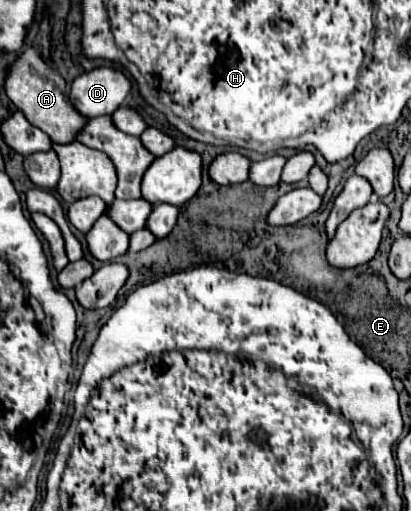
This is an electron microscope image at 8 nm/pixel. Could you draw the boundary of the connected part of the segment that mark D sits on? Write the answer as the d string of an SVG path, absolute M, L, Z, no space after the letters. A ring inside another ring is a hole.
M99 67L79 75L71 83L69 101L83 117L111 115L129 95L129 79L111 67Z

